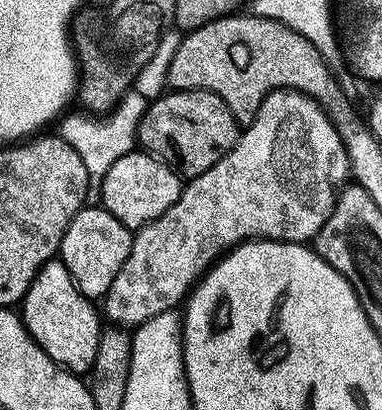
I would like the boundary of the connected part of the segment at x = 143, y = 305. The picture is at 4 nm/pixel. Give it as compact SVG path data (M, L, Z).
M300 91L271 92L261 103L257 116L253 118L252 123L240 132L236 145L219 162L211 165L211 169L207 169L207 173L192 176L182 186L179 201L175 201L175 205L171 205L171 209L167 209L167 213L163 213L154 223L149 223L134 234L131 253L127 257L123 269L119 269L111 289L106 293L103 300L103 306L105 306L105 311L103 307L104 318L106 320L109 318L108 322L110 324L120 325L126 329L136 329L151 317L161 315L164 311L173 311L176 308L176 303L178 302L178 306L188 296L191 288L209 270L218 256L246 241L271 239L282 243L308 244L310 241L316 240L328 219L325 215L325 122L329 119L328 113L314 99L307 98Z

